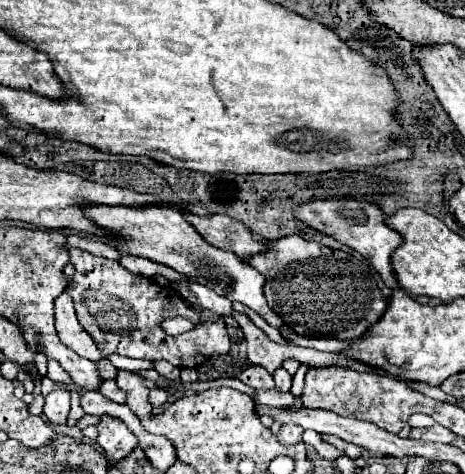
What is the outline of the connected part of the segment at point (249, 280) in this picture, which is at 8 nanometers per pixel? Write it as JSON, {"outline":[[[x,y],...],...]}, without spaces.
{"outline":[[[80,203],[86,217],[90,217],[98,227],[108,233],[112,245],[124,255],[136,255],[150,259],[154,263],[162,263],[188,279],[194,279],[218,295],[228,297],[230,301],[240,301],[260,317],[264,317],[272,327],[282,327],[282,319],[268,307],[262,287],[266,279],[254,267],[246,265],[234,253],[222,251],[202,239],[202,235],[186,223],[180,209],[170,205],[144,205],[144,207],[126,207],[126,205],[94,205]]]}

